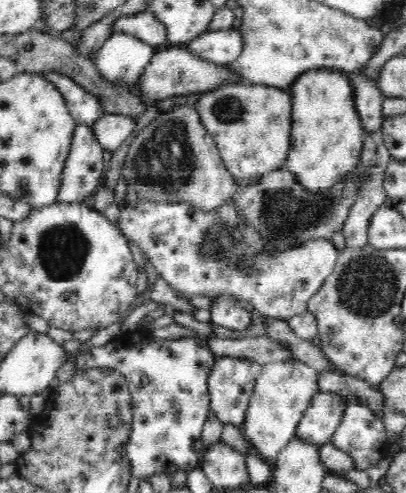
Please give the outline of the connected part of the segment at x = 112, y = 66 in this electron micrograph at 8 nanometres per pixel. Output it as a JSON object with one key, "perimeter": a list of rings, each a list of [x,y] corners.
{"perimeter":[[[115,32],[101,44],[92,60],[108,82],[127,88],[126,84],[137,84],[155,51],[131,33]]]}

